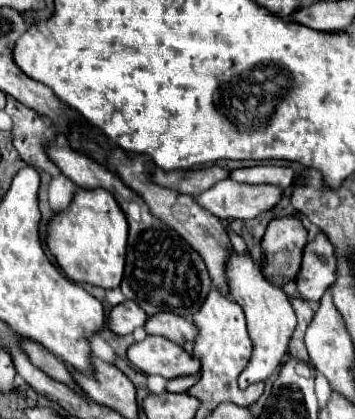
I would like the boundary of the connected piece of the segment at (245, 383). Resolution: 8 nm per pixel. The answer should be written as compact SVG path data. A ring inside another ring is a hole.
M232 250L224 268L226 268L226 282L230 288L230 298L242 306L248 322L248 334L254 344L252 358L238 378L238 386L248 388L254 382L268 380L272 372L278 368L282 356L288 352L288 340L296 328L296 314L284 290L264 278L262 270L254 264L248 252L238 254L236 250Z

